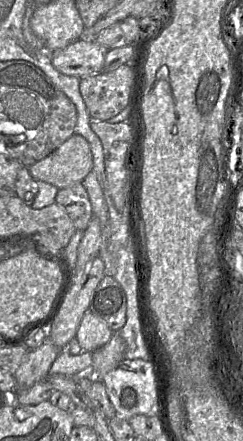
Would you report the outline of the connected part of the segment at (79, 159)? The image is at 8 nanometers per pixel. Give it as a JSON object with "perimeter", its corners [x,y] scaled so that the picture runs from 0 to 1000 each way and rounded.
{"perimeter":[[[305,302],[198,354],[128,374],[119,388],[144,408],[251,429],[337,413],[379,376],[362,320]]]}

